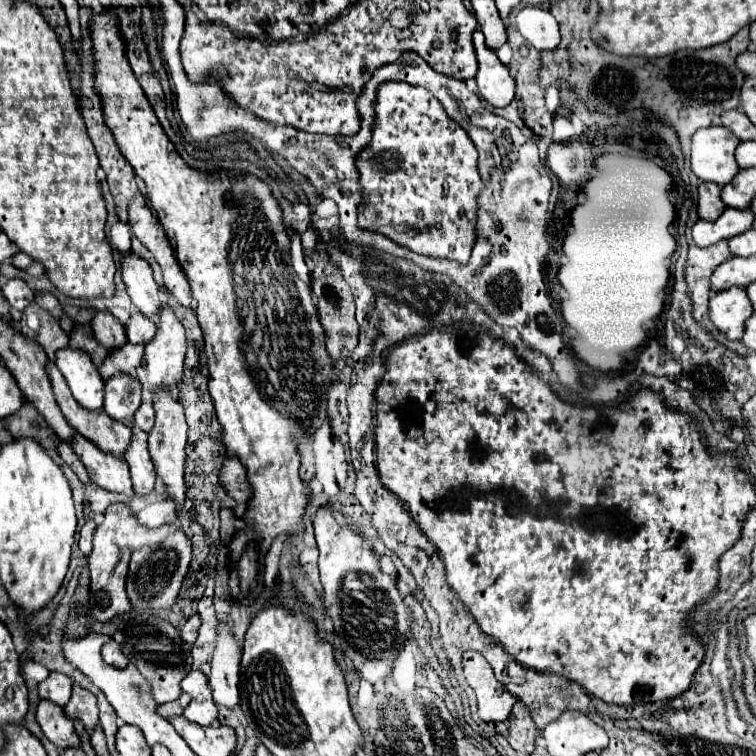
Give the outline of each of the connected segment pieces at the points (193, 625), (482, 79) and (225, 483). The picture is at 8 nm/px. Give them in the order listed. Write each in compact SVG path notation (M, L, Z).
M193 615L181 629L181 637L187 641L187 643L193 643L197 639L197 633L199 633L199 627L201 627L201 617L199 615Z
M479 29L473 33L473 45L477 51L477 61L479 61L479 71L475 75L479 95L491 107L509 105L515 95L515 79L511 77L509 69L497 59L495 51L487 49L483 41L483 33Z
M227 457L223 461L223 467L219 471L219 485L237 503L245 503L251 495L251 487L247 485L245 469L243 469L241 461L235 459L235 457Z

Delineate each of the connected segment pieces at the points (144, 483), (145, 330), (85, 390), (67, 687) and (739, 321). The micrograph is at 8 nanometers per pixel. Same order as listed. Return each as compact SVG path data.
M133 429L131 449L127 449L125 461L131 469L133 491L137 495L149 495L155 487L155 471L151 469L151 457L147 453L147 433Z
M141 313L133 315L125 329L127 329L127 341L133 345L147 345L147 341L151 341L157 333L155 321L141 317Z
M63 349L57 353L55 365L63 373L75 401L89 409L101 411L103 409L103 381L99 377L97 367L91 363L89 355L77 349Z
M49 673L49 677L43 683L39 683L39 697L59 707L65 707L65 703L71 699L71 687L73 687L73 681L67 675Z
M745 289L719 291L709 299L709 321L729 341L743 335L743 321L751 317L751 305L747 305Z

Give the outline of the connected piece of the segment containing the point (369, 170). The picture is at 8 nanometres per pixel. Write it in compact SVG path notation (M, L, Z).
M385 81L375 95L375 119L371 127L371 143L355 157L359 171L361 203L357 223L361 229L381 233L401 247L429 259L447 259L465 265L471 257L477 231L477 199L483 191L483 179L477 169L477 149L467 131L459 127L437 101L437 97L405 81Z

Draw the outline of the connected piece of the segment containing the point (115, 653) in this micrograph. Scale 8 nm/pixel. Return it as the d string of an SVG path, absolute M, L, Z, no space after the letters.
M109 641L109 645L103 647L103 659L105 659L109 665L117 667L117 669L123 669L125 665L129 665L129 661L127 661L127 659L123 657L123 653L121 653L119 643L115 643L115 641Z

